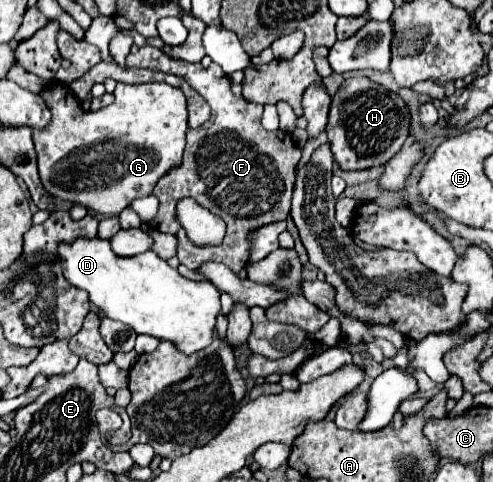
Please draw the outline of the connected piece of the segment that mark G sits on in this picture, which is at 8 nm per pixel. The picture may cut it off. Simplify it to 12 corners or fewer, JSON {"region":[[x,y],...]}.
{"region":[[53,80],[43,188],[117,216],[181,162],[185,96],[117,82],[83,110]]}

